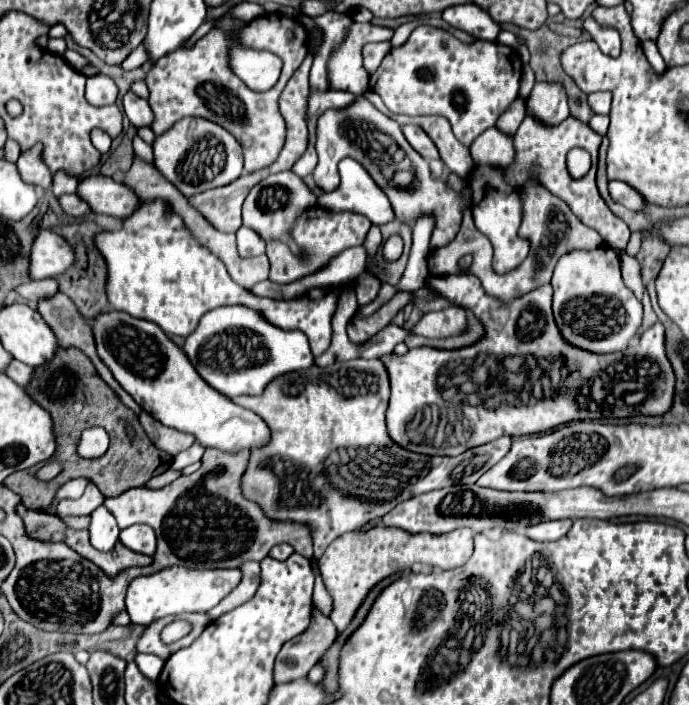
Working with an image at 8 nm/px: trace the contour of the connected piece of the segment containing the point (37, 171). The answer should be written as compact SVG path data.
M36 144L36 148L20 154L16 166L26 184L32 184L40 190L48 190L52 186L52 174L40 160L40 144Z

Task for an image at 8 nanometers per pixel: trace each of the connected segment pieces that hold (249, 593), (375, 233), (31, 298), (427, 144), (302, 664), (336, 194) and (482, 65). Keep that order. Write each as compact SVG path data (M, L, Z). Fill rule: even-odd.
M250 561L248 564L242 564L240 570L244 572L242 582L234 588L234 592L232 592L230 596L226 596L216 608L212 608L212 610L208 612L208 616L210 616L212 620L216 620L216 618L220 618L222 614L226 614L226 612L234 610L234 608L237 608L240 604L248 602L250 598L254 597L258 588L260 588L261 568L259 562Z
M376 226L370 228L370 232L366 234L366 240L364 240L364 248L366 248L366 254L368 258L374 258L376 252L380 250L380 244L382 244L382 236L380 236L380 230Z
M48 278L48 280L32 280L28 284L22 284L20 288L16 288L16 292L24 296L28 302L38 302L38 300L56 296L60 288L58 288L58 280Z
M404 126L402 128L406 140L412 144L412 148L426 160L436 160L438 158L438 150L434 146L434 142L428 138L428 134L420 128L420 126Z
M313 605L310 626L302 634L286 642L276 658L276 684L304 678L310 672L310 668L318 662L318 658L324 654L324 650L334 642L337 634L332 621Z
M344 158L340 162L340 176L340 188L322 196L320 206L332 212L348 210L362 214L376 226L394 220L394 212L386 194L370 178L366 168L360 166L360 162L354 158Z
M418 26L402 46L396 46L386 54L380 68L370 76L372 90L380 94L382 102L394 114L444 116L450 120L454 136L464 146L470 146L484 130L496 124L496 120L504 114L504 110L518 98L520 80L522 80L522 62L518 58L518 52L514 54L514 48L502 46L500 42L482 42L482 40L464 44L446 30L432 26Z

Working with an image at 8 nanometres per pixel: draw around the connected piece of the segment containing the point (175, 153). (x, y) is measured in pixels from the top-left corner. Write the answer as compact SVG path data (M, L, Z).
M184 118L154 142L154 164L184 196L226 186L242 176L242 148L236 138L204 118Z

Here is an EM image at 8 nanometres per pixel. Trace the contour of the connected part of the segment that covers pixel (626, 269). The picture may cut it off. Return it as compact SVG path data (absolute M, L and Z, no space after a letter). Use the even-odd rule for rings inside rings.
M620 254L620 268L622 268L622 276L624 282L628 284L628 288L632 288L632 292L642 300L644 292L646 292L646 284L642 282L642 266L636 258L628 256L628 254Z

